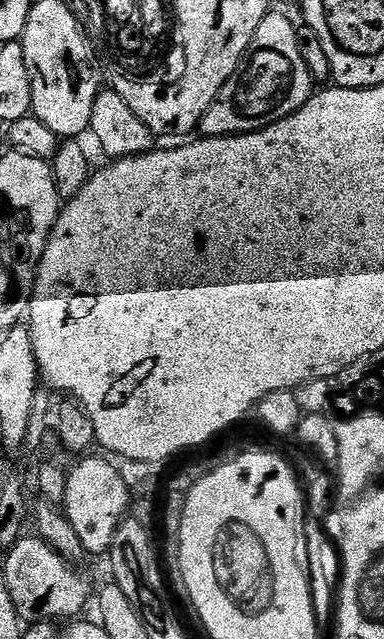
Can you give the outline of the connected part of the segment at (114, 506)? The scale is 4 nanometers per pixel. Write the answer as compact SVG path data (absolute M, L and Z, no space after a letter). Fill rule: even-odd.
M85 459L66 474L67 493L63 510L75 534L82 542L86 556L104 556L113 544L119 525L129 511L129 490L116 462L105 459ZM113 462L113 463L108 463Z

